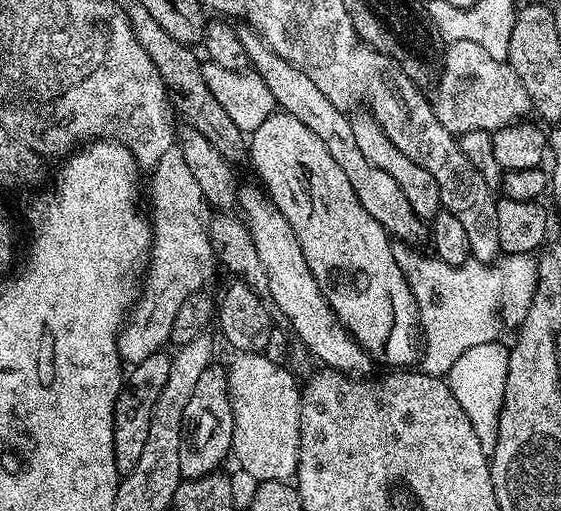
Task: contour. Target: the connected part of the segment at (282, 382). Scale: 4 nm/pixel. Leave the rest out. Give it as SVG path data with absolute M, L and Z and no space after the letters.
M240 352L226 366L228 397L232 406L232 449L235 465L244 469L257 481L291 481L296 475L298 452L300 451L300 391L292 374L283 370L279 362L271 362L261 352Z

